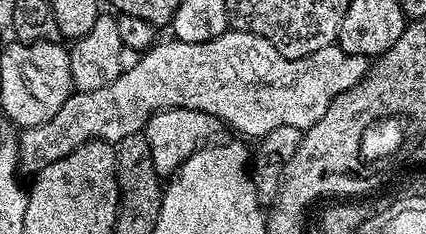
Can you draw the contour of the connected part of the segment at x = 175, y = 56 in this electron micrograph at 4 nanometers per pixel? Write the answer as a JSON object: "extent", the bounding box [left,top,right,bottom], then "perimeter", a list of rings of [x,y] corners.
{"extent":[18,29,368,175],"perimeter":[[[230,29],[216,39],[208,39],[208,43],[169,40],[159,40],[151,45],[139,56],[136,67],[123,69],[112,83],[87,93],[71,92],[64,107],[60,107],[60,111],[56,111],[48,123],[21,130],[18,138],[18,164],[21,172],[37,175],[44,167],[48,167],[48,163],[64,159],[64,155],[76,151],[76,147],[89,141],[117,143],[128,135],[143,132],[146,122],[161,109],[195,109],[207,113],[218,118],[223,126],[231,125],[238,132],[235,134],[246,139],[260,139],[268,135],[268,131],[276,131],[276,127],[296,127],[305,131],[324,119],[328,107],[344,91],[356,87],[356,83],[364,80],[368,68],[367,58],[350,55],[336,43],[312,55],[288,59],[280,55],[280,51],[276,51],[268,39],[239,29]]]}

